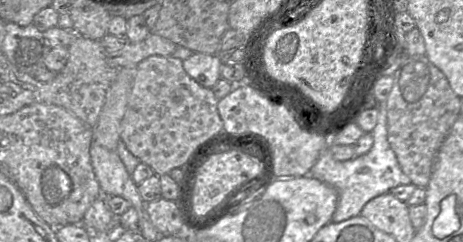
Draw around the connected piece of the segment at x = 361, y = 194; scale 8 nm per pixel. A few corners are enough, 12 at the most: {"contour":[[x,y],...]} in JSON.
{"contour":[[378,102],[372,148],[338,161],[326,147],[308,175],[338,193],[332,222],[411,184],[387,139]]}

